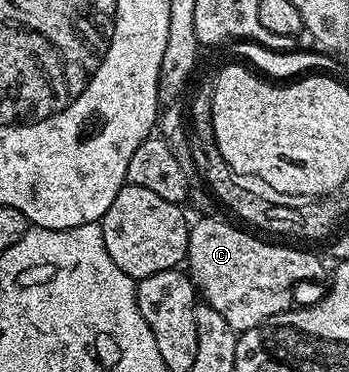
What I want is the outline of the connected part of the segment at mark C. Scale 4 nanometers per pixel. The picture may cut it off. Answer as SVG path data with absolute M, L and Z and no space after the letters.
M213 216L192 221L189 230L187 275L197 289L200 299L219 310L227 326L240 334L251 330L266 317L286 311L287 292L296 284L323 279L325 268L319 257L312 256L301 248L288 248L285 245L288 243L285 242L268 244L267 241L260 240L265 239L260 235L233 224L216 220Z

